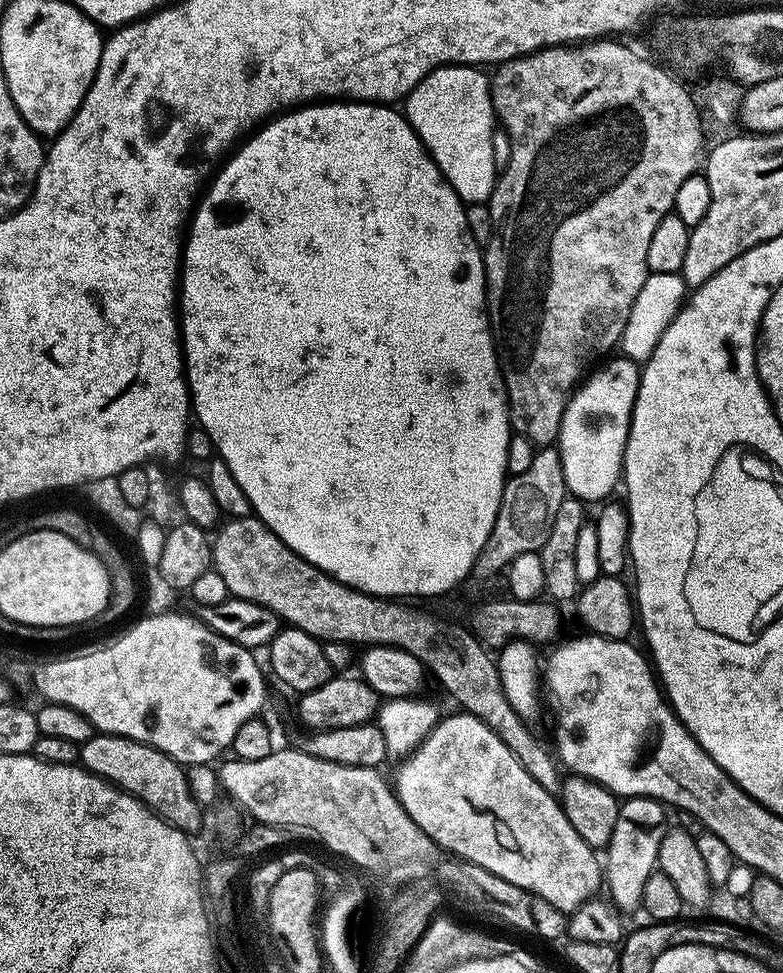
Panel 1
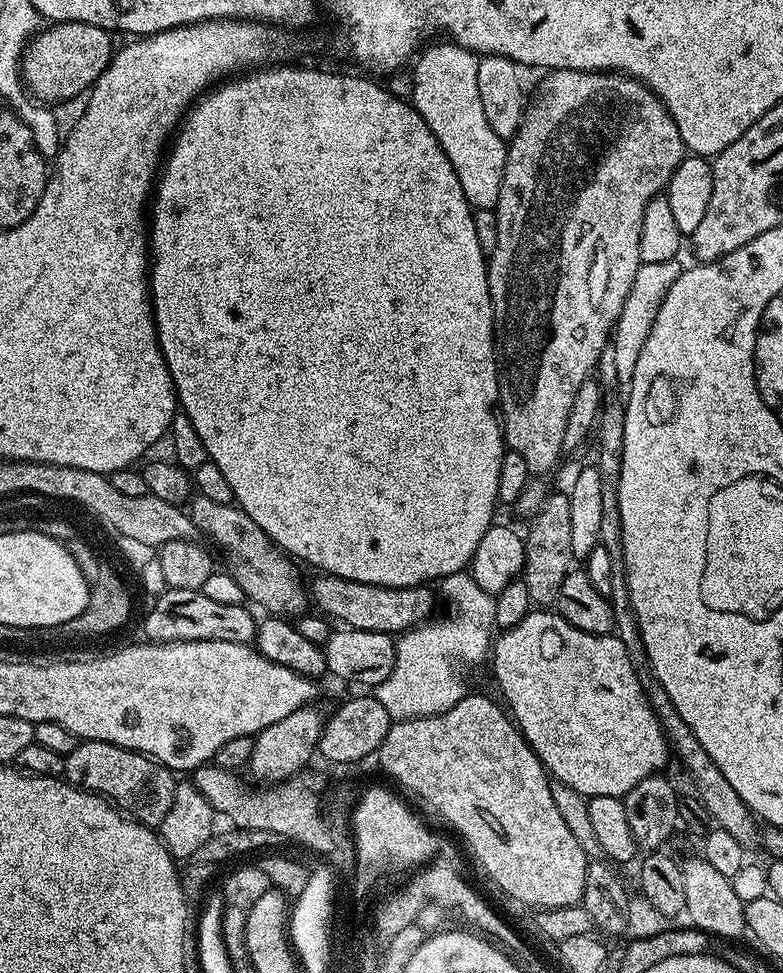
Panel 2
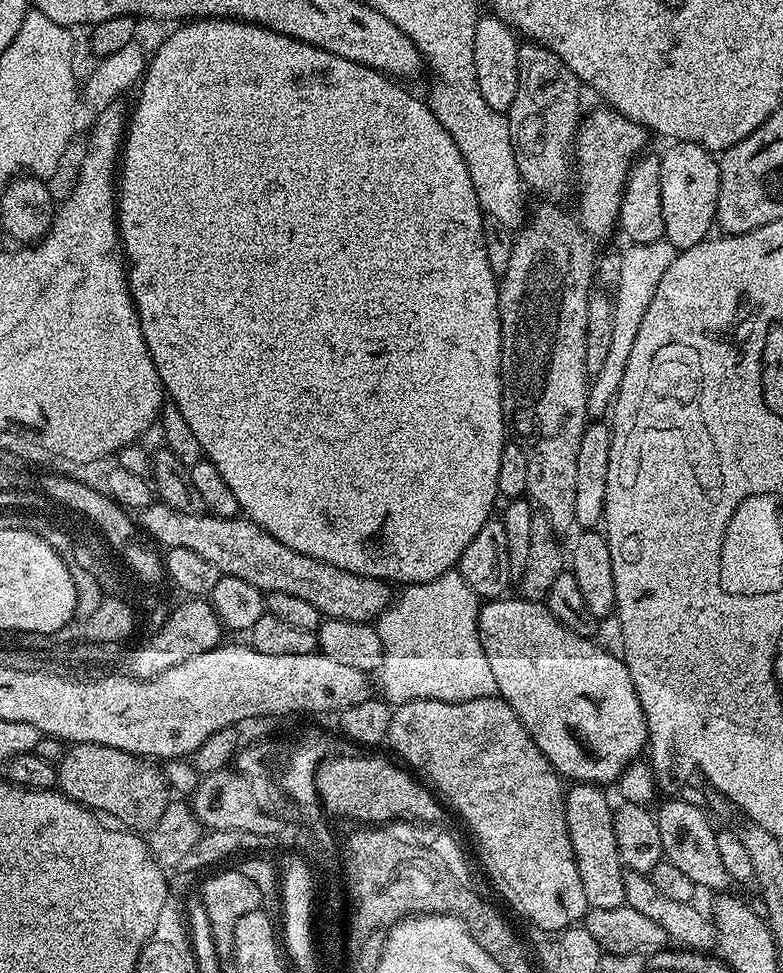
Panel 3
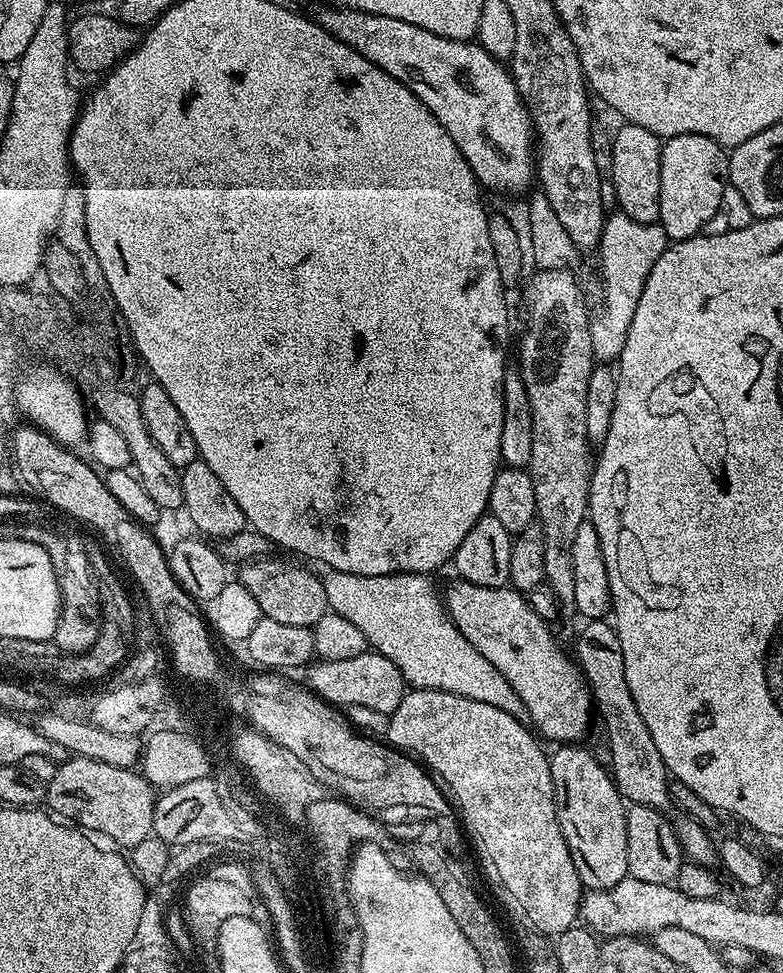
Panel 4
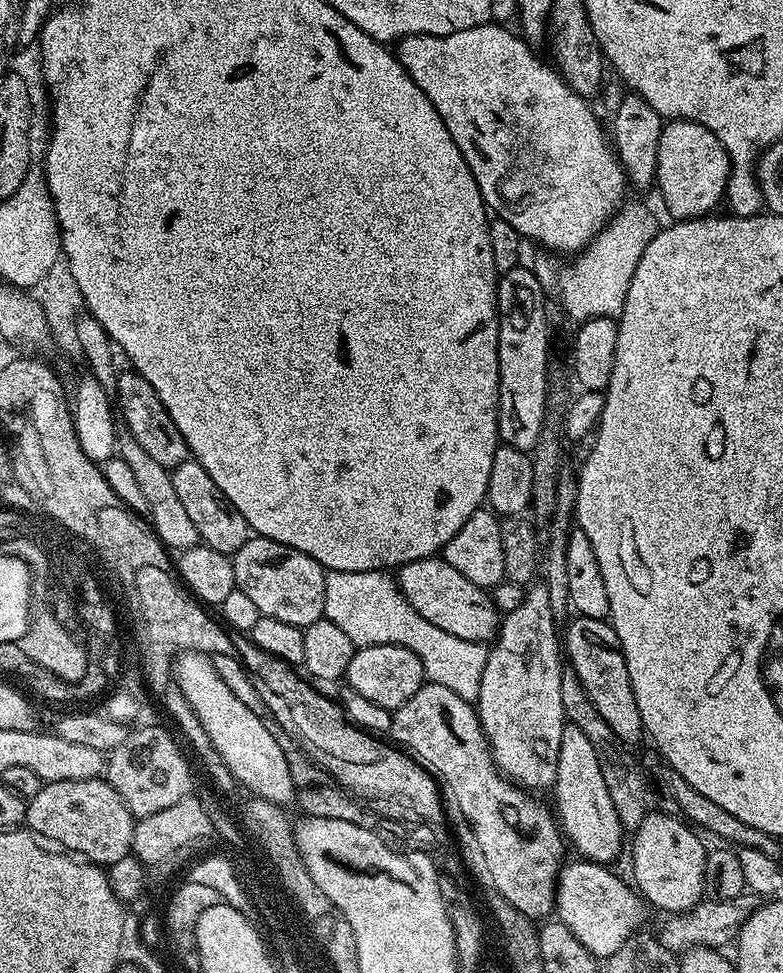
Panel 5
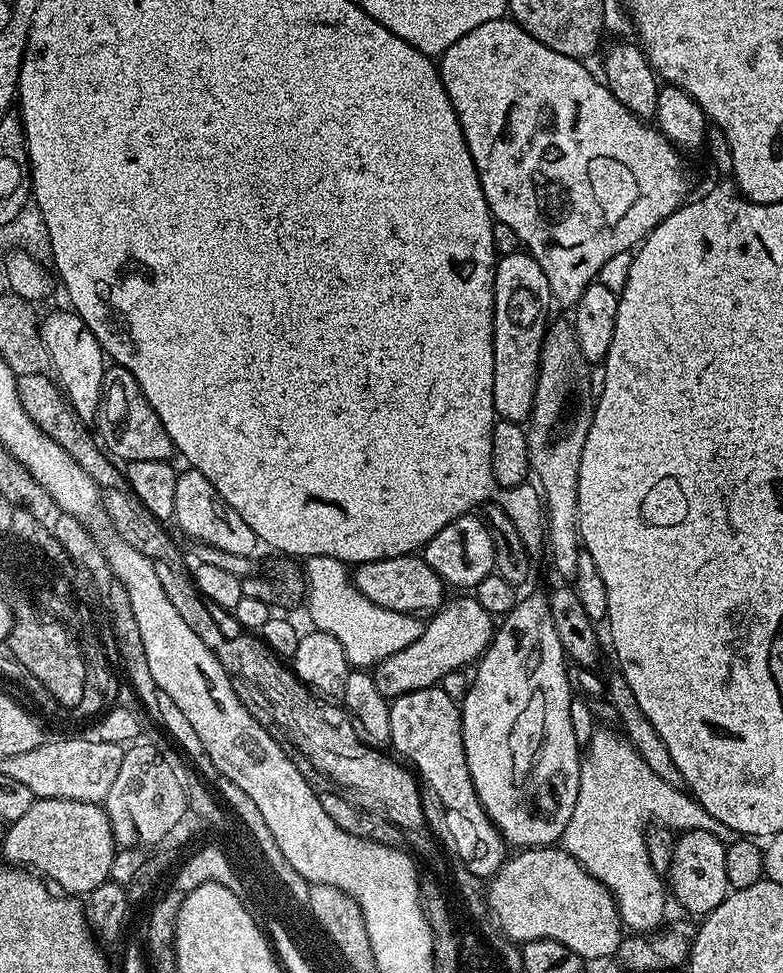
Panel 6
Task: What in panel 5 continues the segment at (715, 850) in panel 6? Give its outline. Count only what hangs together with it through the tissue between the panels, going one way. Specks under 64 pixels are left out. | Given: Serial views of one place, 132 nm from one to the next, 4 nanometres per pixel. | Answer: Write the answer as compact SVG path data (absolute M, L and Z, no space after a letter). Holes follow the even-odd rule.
M649 811L642 826L631 833L631 879L634 881L635 891L647 903L649 900L654 907L666 912L664 914L679 914L699 904L705 895L704 867L708 852L700 841L701 833L685 823L679 815L669 812Z

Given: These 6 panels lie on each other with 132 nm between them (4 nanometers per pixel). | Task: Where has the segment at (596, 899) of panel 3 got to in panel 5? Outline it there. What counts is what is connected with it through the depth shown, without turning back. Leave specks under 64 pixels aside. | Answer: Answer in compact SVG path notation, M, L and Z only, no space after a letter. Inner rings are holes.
M565 723L562 730L562 746L558 746L555 792L554 812L567 843L576 847L575 855L592 864L611 865L611 860L619 858L620 847L623 844L625 847L626 830L618 818L618 810L614 810L610 793L606 791L602 766L598 762L598 754L594 754L594 746L590 746L590 738L586 738L586 734L578 730L578 726L570 723Z

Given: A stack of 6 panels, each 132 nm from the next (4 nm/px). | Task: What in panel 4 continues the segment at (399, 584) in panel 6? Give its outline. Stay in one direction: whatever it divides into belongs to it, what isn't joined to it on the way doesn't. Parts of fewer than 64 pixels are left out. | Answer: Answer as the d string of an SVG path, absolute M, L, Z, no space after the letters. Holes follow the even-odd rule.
M462 579L455 583L449 586L448 596L446 592L449 618L458 626L462 638L503 674L514 694L518 694L531 727L545 741L557 740L560 746L583 741L588 723L594 718L593 696L580 665L560 649L555 634L548 629L551 627L529 606L527 595L511 586L474 586Z

